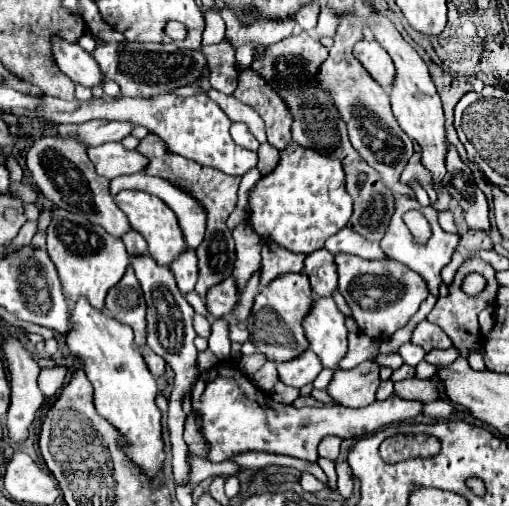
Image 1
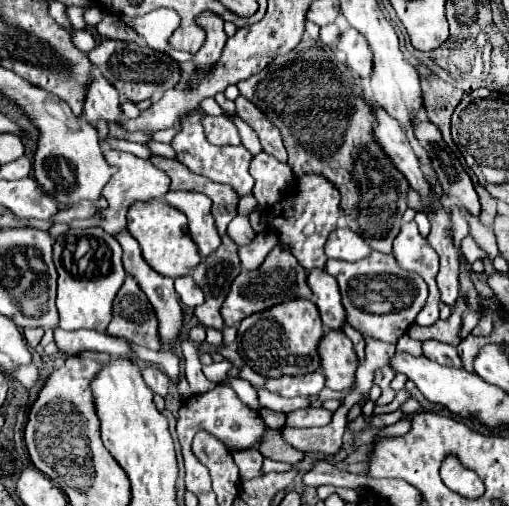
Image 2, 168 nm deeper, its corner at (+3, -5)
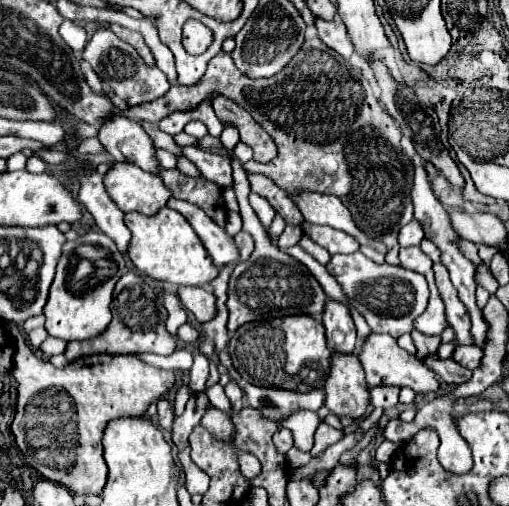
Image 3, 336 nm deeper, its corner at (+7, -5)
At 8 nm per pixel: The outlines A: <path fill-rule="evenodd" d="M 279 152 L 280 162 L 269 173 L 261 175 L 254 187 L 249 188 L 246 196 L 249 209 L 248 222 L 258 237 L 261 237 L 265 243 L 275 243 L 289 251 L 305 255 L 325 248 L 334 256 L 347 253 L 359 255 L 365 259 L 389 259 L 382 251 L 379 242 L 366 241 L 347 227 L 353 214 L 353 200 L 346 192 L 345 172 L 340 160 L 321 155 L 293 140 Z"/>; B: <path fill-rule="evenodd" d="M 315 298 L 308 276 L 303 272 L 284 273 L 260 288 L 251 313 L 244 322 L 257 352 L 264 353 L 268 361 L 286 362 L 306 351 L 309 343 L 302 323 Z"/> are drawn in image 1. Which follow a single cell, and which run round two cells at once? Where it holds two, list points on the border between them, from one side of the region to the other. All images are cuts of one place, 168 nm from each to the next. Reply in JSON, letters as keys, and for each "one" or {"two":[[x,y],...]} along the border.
{"A":{"two":[[346,227],[344,226],[334,232],[324,242],[325,247]]},"B":"one"}

